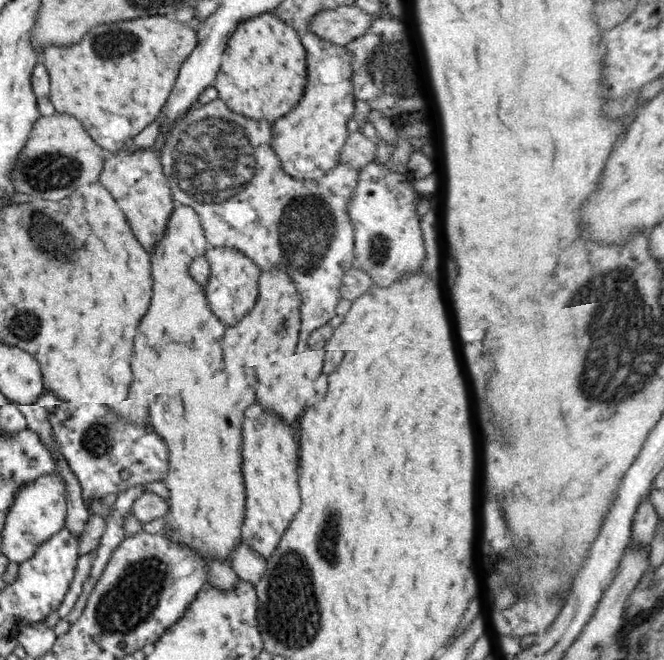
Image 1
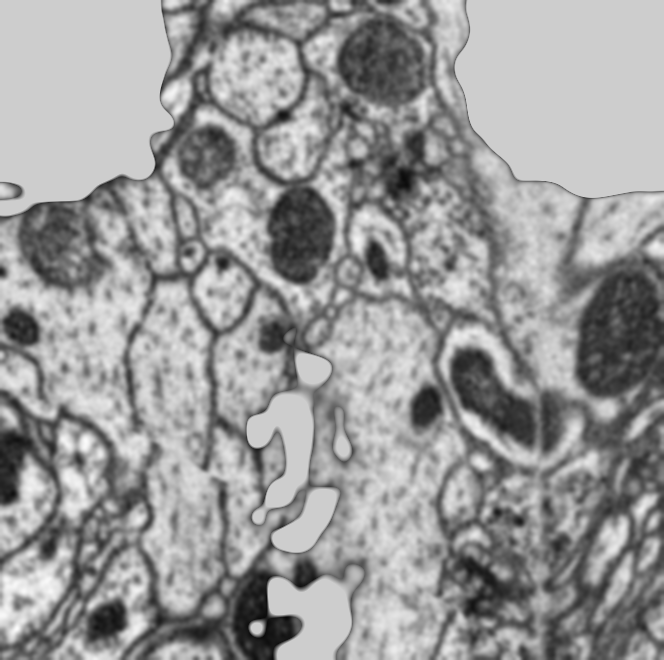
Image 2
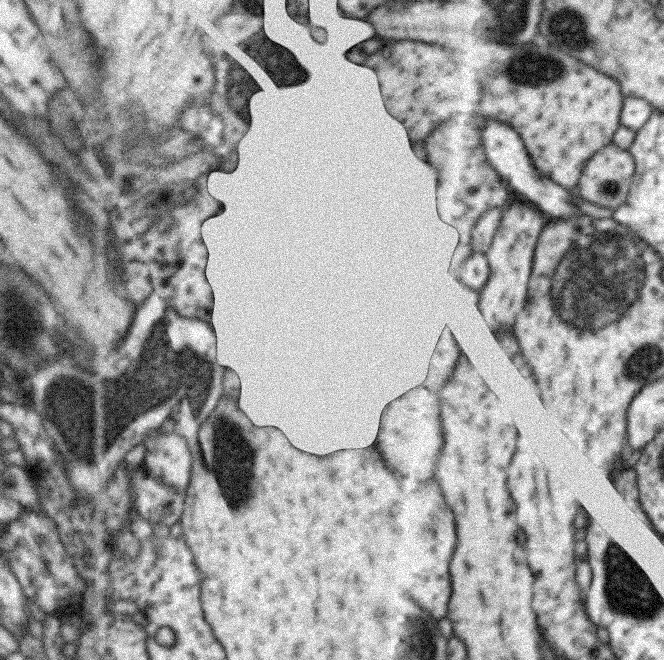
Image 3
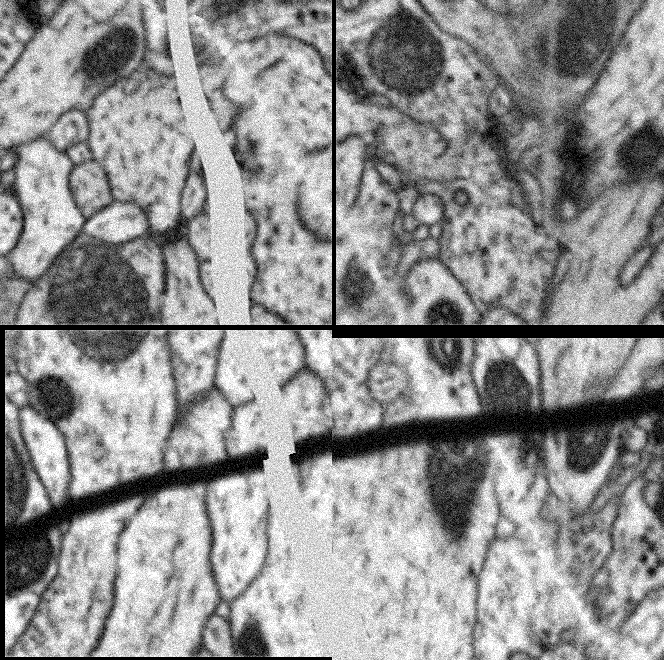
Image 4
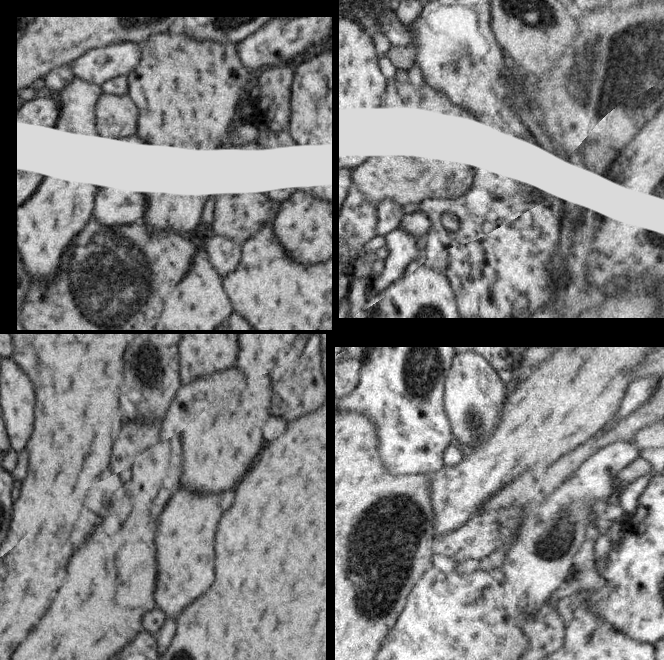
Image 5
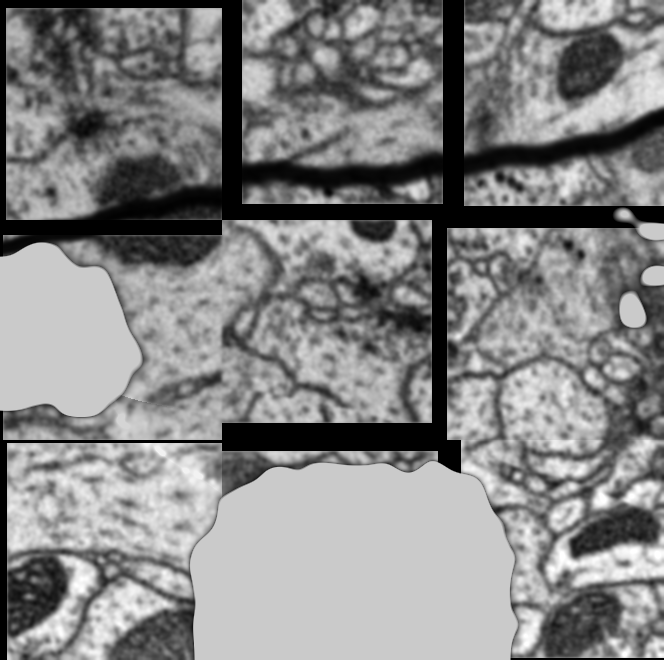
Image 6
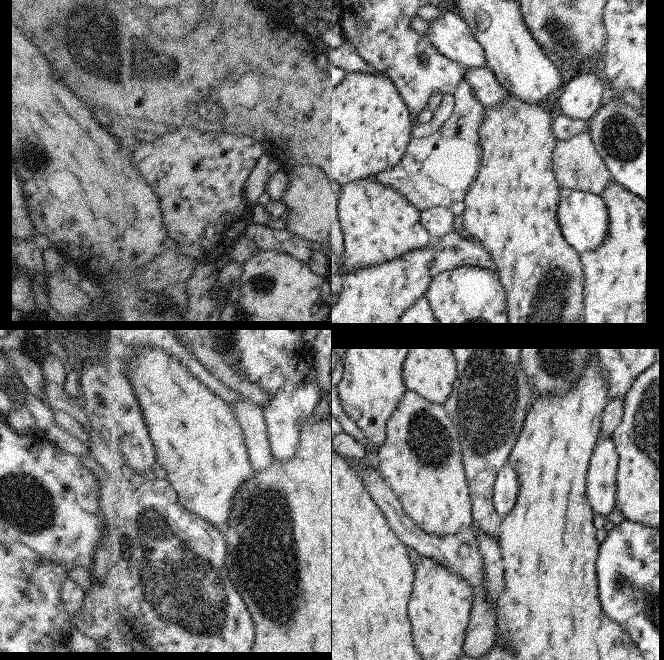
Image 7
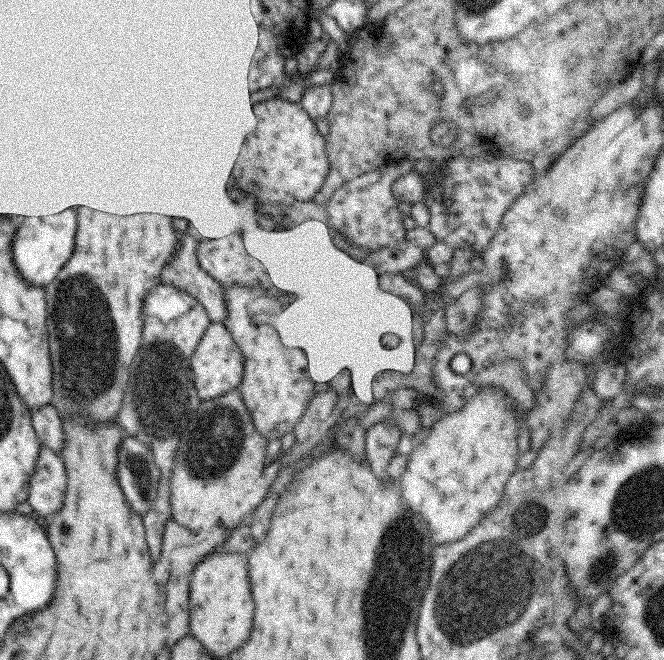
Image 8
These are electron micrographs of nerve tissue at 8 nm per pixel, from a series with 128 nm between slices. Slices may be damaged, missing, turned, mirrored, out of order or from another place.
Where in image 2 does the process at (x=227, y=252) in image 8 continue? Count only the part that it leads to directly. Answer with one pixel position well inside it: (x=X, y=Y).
(x=290, y=150)

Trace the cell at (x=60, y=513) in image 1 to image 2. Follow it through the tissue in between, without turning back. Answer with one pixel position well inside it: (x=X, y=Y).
(x=21, y=495)

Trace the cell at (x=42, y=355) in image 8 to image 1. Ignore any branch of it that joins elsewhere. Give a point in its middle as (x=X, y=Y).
(x=0, y=105)

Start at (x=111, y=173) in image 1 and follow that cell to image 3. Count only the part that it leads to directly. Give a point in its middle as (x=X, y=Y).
(x=510, y=258)

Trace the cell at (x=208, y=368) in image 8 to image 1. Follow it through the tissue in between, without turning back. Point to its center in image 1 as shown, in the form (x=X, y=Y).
(x=232, y=292)

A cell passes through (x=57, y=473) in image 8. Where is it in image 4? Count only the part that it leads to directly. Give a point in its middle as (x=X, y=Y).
(x=46, y=448)

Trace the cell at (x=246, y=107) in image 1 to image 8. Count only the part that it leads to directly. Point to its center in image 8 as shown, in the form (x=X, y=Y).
(x=278, y=156)

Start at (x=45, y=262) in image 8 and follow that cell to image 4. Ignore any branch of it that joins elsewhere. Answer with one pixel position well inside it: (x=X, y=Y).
(x=119, y=223)

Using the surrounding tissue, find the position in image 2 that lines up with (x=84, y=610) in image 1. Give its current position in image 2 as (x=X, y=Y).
(x=73, y=618)

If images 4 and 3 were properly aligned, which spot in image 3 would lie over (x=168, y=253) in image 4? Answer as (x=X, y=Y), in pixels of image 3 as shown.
(x=522, y=241)

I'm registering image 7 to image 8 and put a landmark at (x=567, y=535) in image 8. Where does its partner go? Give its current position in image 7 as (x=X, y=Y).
(x=103, y=536)

